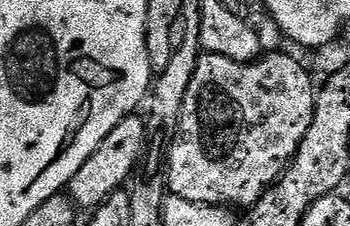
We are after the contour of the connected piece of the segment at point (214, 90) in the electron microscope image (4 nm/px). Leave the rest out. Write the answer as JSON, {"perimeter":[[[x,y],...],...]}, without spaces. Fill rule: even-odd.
{"perimeter":[[[203,53],[185,93],[177,135],[167,150],[166,188],[174,196],[193,203],[250,210],[295,158],[295,146],[305,139],[305,131],[313,123],[316,96],[317,85],[311,82],[306,67],[283,53],[263,55],[254,61],[234,61],[220,53]],[[290,101],[291,121],[287,118]]]}

